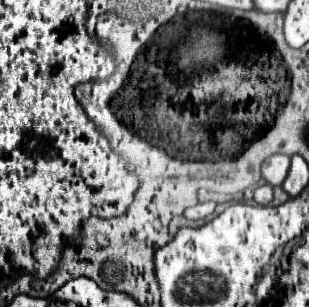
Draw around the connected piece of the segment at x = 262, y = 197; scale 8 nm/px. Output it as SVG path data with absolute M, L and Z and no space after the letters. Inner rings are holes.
M263 185L255 189L255 201L259 205L269 205L273 201L273 187L271 185Z

